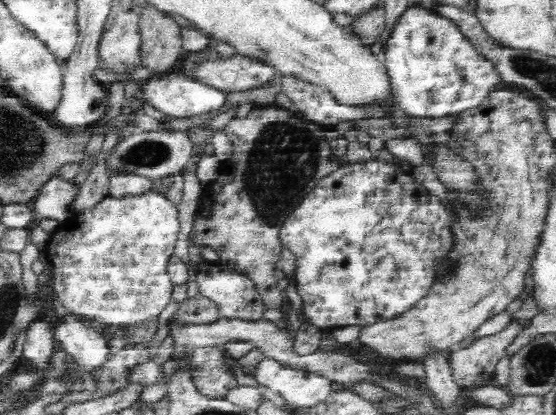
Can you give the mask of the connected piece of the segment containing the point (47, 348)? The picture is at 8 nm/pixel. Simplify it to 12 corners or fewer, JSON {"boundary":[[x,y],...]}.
{"boundary":[[43,317],[28,324],[22,359],[48,370],[58,347]]}

